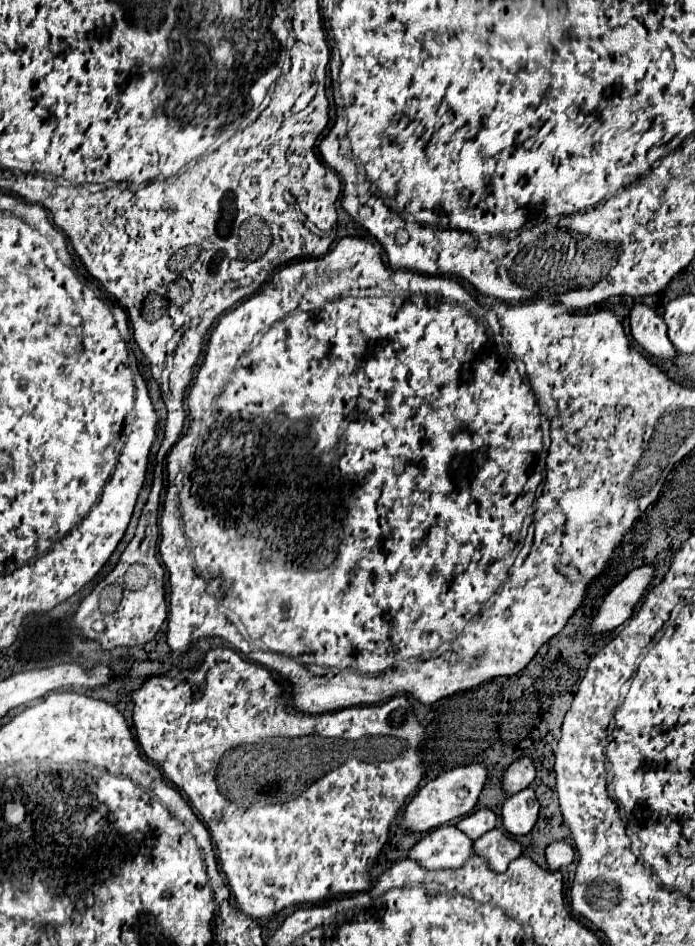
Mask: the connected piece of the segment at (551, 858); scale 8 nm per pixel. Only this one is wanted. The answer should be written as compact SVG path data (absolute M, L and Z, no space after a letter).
M553 842L547 846L547 864L549 864L549 870L559 870L563 866L569 866L575 858L575 852L571 848L571 844L567 842Z

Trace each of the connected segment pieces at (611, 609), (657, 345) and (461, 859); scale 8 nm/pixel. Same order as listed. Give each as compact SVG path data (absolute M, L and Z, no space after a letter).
M655 564L641 566L629 572L605 598L597 616L589 624L589 632L613 630L619 624L623 624L633 614L633 608L643 598L647 586L653 582L653 576L655 576Z
M643 304L631 310L631 334L647 354L661 360L675 356L675 346L669 342L663 318Z
M453 824L433 830L409 852L409 858L417 860L427 870L461 868L471 856L475 856L473 840Z

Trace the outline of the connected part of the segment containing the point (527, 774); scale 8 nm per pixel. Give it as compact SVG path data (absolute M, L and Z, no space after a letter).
M519 758L515 760L505 776L503 776L503 790L509 794L517 794L519 790L527 788L535 778L535 764L531 758Z

